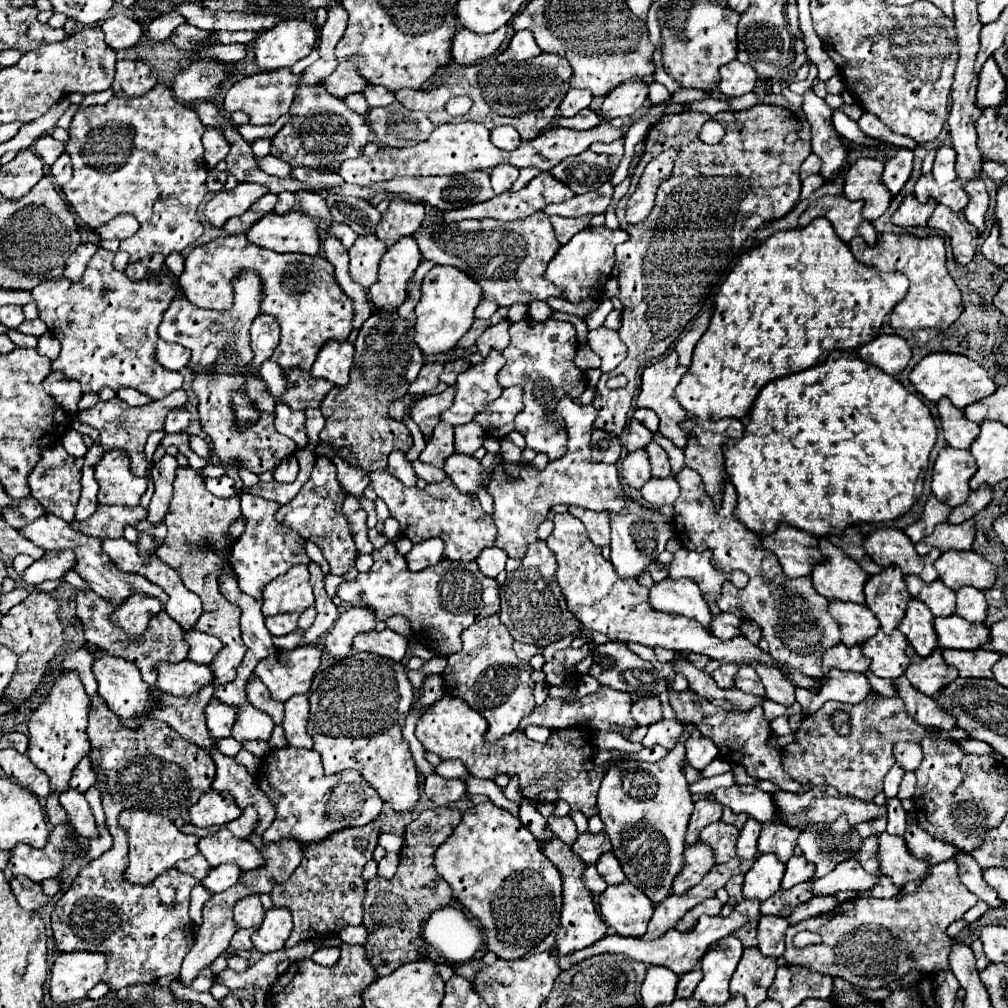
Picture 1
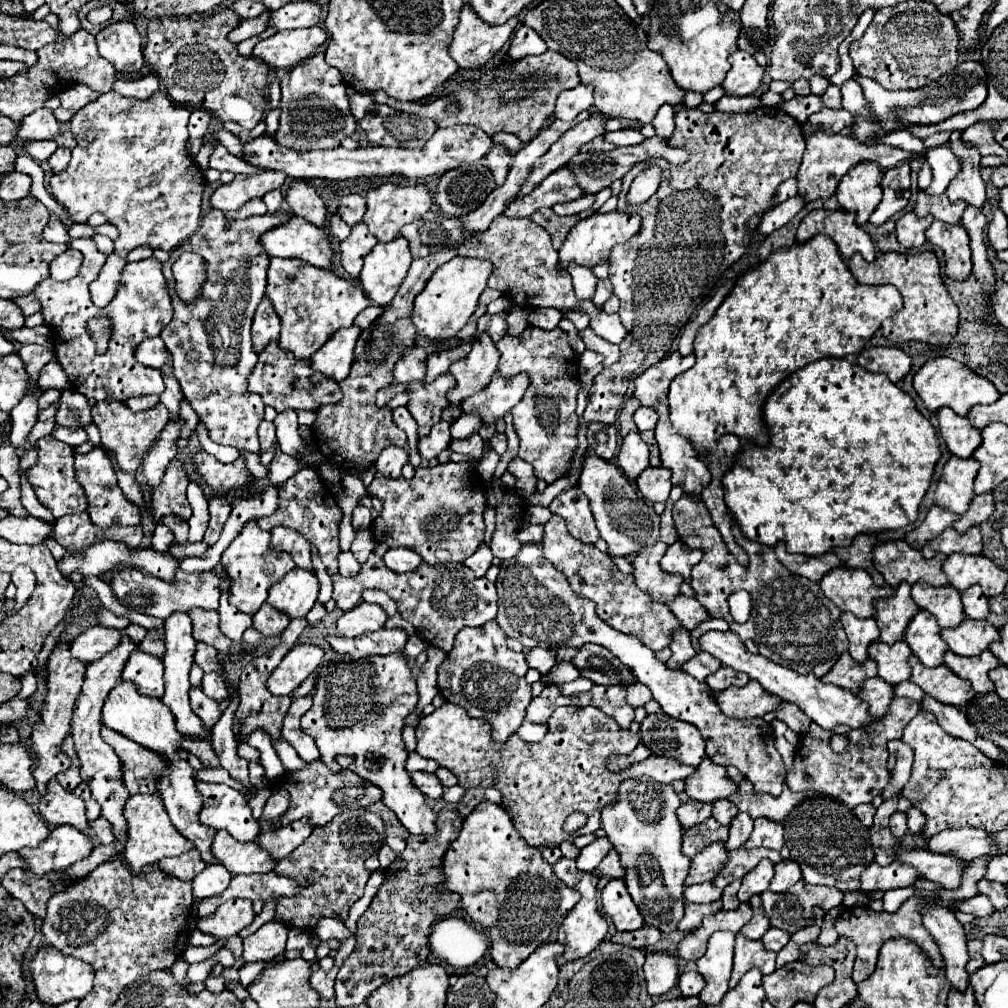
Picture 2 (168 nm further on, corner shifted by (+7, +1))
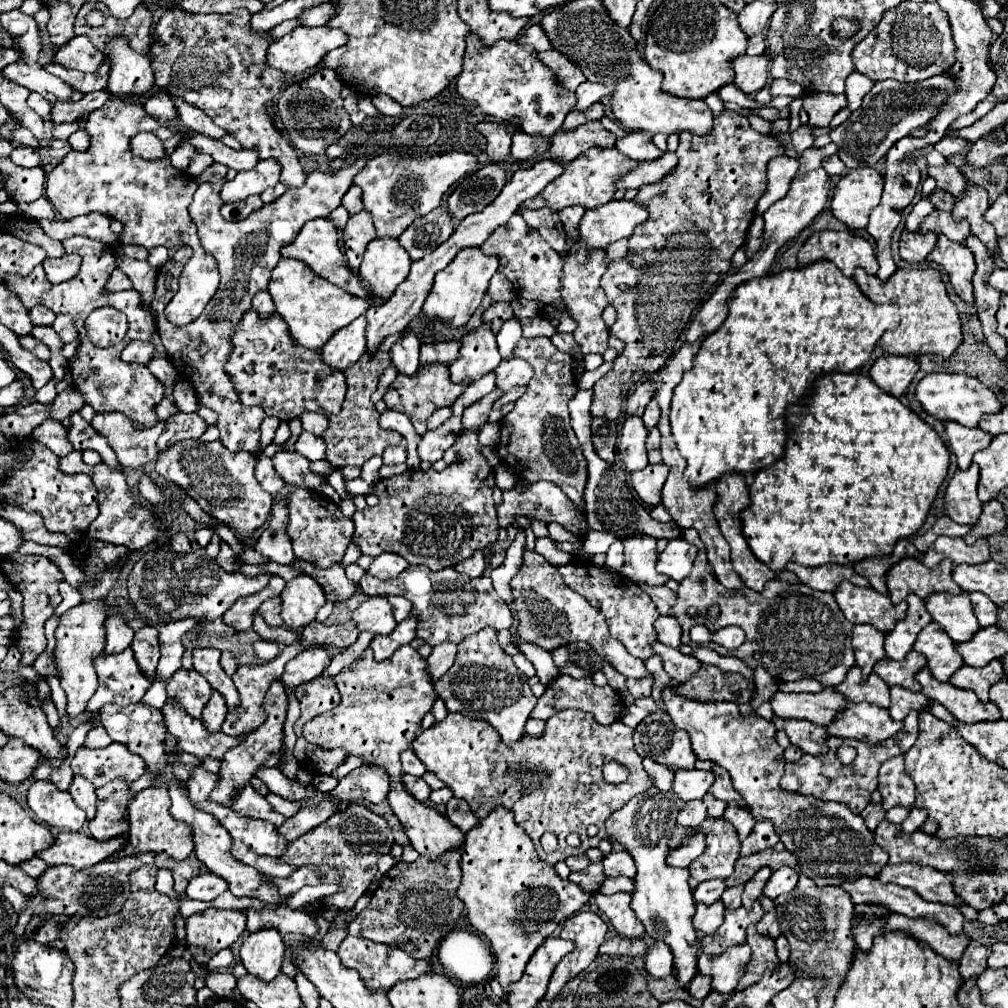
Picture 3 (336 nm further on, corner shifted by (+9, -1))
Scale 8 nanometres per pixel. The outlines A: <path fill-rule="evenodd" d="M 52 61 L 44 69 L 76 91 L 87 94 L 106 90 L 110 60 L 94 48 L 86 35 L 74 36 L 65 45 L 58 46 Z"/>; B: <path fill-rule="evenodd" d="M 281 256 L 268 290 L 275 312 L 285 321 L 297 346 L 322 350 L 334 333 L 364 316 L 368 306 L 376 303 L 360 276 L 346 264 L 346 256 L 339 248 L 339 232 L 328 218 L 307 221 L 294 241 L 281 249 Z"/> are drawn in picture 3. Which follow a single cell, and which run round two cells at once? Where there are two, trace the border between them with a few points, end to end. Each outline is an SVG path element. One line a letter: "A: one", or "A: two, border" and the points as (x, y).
A: two, border (105, 58), (93, 72), (82, 72), (52, 62)
B: two, border (282, 258), (302, 260), (320, 276), (362, 298), (368, 305)

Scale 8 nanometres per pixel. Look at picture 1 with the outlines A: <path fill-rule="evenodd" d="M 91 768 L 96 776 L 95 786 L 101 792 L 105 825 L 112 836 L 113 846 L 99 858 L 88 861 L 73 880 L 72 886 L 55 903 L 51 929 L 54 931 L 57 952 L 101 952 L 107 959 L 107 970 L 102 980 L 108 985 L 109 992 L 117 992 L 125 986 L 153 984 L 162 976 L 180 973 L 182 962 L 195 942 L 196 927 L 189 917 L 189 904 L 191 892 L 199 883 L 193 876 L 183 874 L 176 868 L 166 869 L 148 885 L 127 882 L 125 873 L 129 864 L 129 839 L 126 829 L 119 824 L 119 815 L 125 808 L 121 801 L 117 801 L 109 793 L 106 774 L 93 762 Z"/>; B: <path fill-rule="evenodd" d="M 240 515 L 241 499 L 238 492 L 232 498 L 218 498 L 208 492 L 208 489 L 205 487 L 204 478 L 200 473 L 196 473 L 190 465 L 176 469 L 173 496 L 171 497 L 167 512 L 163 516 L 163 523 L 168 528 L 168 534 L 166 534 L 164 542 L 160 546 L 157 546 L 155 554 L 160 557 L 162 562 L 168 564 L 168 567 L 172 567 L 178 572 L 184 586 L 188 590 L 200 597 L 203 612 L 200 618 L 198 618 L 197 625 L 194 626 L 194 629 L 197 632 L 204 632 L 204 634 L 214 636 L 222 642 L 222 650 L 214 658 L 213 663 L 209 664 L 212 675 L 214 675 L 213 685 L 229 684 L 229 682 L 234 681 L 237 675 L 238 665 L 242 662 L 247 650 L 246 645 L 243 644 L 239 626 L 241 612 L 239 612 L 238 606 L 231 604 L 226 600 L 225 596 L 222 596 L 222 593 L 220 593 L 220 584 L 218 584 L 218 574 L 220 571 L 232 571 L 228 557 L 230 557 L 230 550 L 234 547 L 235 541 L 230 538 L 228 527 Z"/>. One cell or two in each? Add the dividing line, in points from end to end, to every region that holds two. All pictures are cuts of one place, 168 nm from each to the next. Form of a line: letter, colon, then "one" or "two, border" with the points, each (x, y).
A: one
B: one

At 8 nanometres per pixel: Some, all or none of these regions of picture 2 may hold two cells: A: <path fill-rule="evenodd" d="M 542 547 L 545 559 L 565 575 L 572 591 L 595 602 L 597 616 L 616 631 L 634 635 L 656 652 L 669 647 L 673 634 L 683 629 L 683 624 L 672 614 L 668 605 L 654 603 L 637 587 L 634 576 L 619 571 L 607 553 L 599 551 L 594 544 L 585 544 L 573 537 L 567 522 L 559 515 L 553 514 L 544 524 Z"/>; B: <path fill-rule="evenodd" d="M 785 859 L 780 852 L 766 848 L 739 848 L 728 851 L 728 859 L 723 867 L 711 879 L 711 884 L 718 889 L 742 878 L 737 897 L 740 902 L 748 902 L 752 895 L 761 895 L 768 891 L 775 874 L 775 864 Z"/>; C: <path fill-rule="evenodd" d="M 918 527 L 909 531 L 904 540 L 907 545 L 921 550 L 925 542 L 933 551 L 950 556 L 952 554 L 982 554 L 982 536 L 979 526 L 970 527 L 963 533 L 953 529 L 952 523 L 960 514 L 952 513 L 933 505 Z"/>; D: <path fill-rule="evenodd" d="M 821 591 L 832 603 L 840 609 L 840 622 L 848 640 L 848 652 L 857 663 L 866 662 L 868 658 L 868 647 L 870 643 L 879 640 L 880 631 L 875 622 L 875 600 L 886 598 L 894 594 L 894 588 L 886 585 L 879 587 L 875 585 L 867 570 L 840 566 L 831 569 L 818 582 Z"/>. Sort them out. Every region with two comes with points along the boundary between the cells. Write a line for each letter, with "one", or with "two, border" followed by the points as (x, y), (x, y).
A: one
B: two, border (774, 864), (764, 857), (742, 878)
C: two, border (951, 526), (946, 527), (937, 536), (925, 541)
D: two, border (841, 612), (847, 610), (861, 618), (873, 617)

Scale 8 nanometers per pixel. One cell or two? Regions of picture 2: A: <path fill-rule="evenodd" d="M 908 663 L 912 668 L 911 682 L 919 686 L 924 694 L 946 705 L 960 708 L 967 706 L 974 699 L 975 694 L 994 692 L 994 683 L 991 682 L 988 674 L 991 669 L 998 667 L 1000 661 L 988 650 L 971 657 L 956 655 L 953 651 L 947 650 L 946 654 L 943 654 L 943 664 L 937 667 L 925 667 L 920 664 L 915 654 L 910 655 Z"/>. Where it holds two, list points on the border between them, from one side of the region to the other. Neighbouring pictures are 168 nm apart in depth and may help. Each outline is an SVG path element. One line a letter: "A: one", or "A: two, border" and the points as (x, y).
A: two, border (943, 664), (964, 678), (976, 693)

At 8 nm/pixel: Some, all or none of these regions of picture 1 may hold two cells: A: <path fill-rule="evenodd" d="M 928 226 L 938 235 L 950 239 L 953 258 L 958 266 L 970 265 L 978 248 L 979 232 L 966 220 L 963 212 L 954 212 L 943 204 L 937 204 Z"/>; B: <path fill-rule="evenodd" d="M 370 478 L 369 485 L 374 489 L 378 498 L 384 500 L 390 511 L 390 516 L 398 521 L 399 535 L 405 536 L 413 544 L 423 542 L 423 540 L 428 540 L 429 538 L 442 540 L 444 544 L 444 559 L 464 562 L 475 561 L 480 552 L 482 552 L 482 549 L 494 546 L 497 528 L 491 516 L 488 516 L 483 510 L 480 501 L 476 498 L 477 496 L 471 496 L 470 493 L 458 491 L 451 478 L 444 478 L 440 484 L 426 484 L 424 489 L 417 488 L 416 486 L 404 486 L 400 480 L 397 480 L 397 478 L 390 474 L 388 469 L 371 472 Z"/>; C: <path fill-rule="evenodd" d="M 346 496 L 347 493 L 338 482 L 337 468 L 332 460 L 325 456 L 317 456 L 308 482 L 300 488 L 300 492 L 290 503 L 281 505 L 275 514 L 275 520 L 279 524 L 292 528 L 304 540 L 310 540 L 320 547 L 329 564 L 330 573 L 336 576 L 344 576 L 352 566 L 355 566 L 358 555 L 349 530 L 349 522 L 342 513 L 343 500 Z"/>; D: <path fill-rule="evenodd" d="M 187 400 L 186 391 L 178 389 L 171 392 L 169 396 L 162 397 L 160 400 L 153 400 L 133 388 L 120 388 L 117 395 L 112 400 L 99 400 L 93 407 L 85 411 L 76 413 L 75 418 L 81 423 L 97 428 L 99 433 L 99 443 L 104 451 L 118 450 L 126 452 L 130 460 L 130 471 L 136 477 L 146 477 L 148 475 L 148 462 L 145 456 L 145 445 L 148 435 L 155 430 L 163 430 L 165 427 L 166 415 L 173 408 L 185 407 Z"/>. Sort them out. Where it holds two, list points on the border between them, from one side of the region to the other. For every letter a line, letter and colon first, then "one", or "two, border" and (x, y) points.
A: one
B: one
C: one
D: two, border (117, 394), (129, 405), (141, 406), (153, 401)

